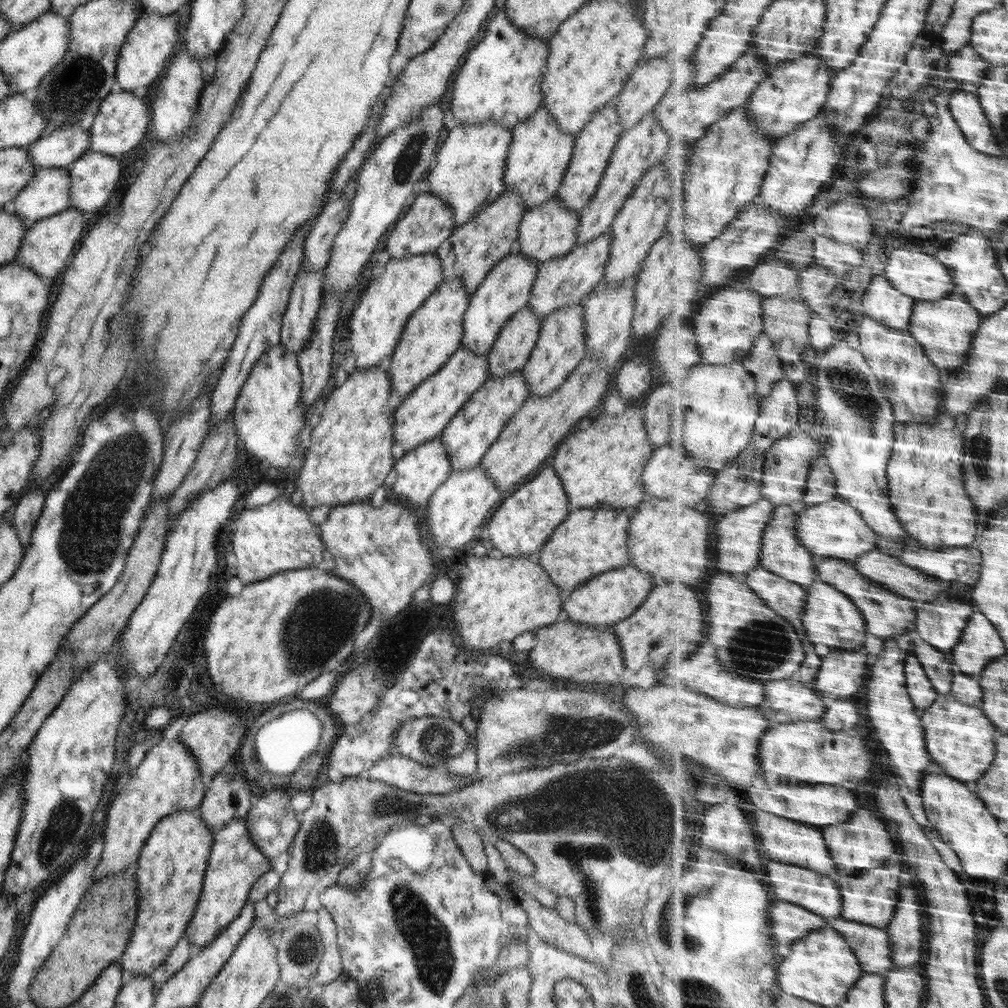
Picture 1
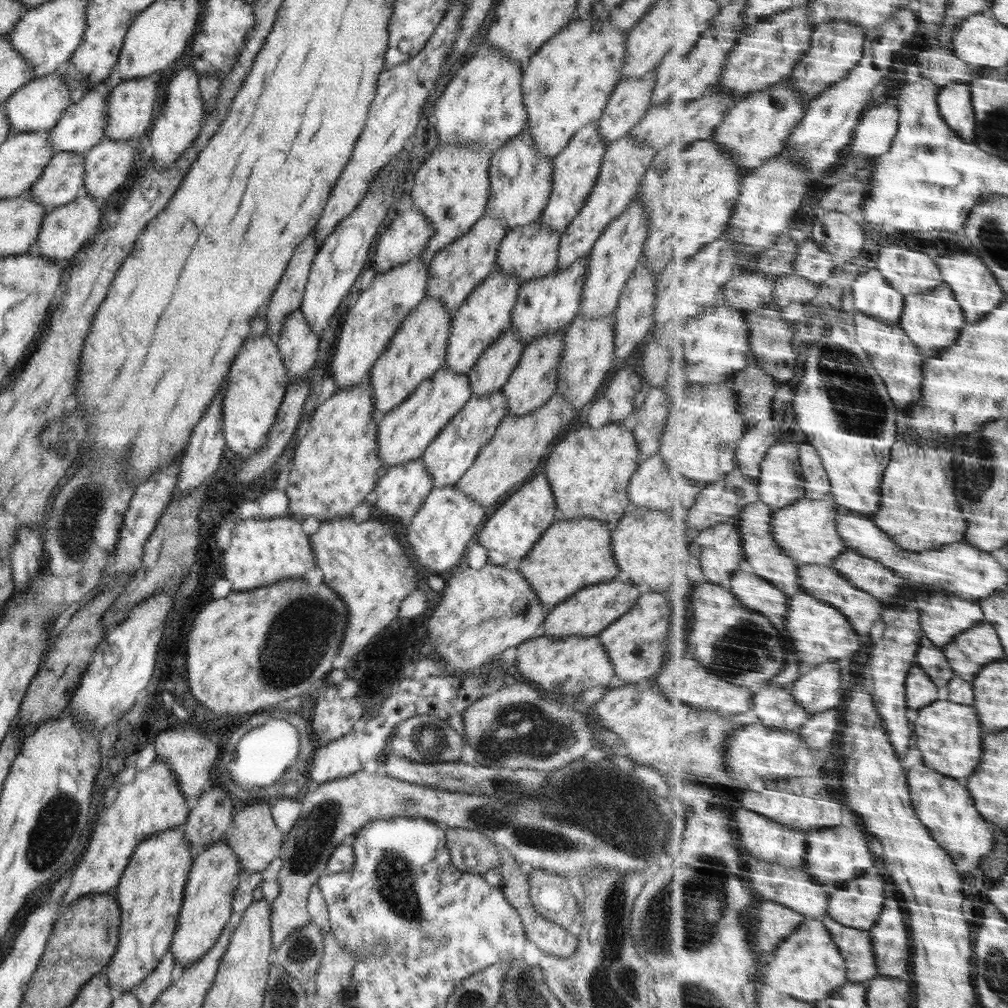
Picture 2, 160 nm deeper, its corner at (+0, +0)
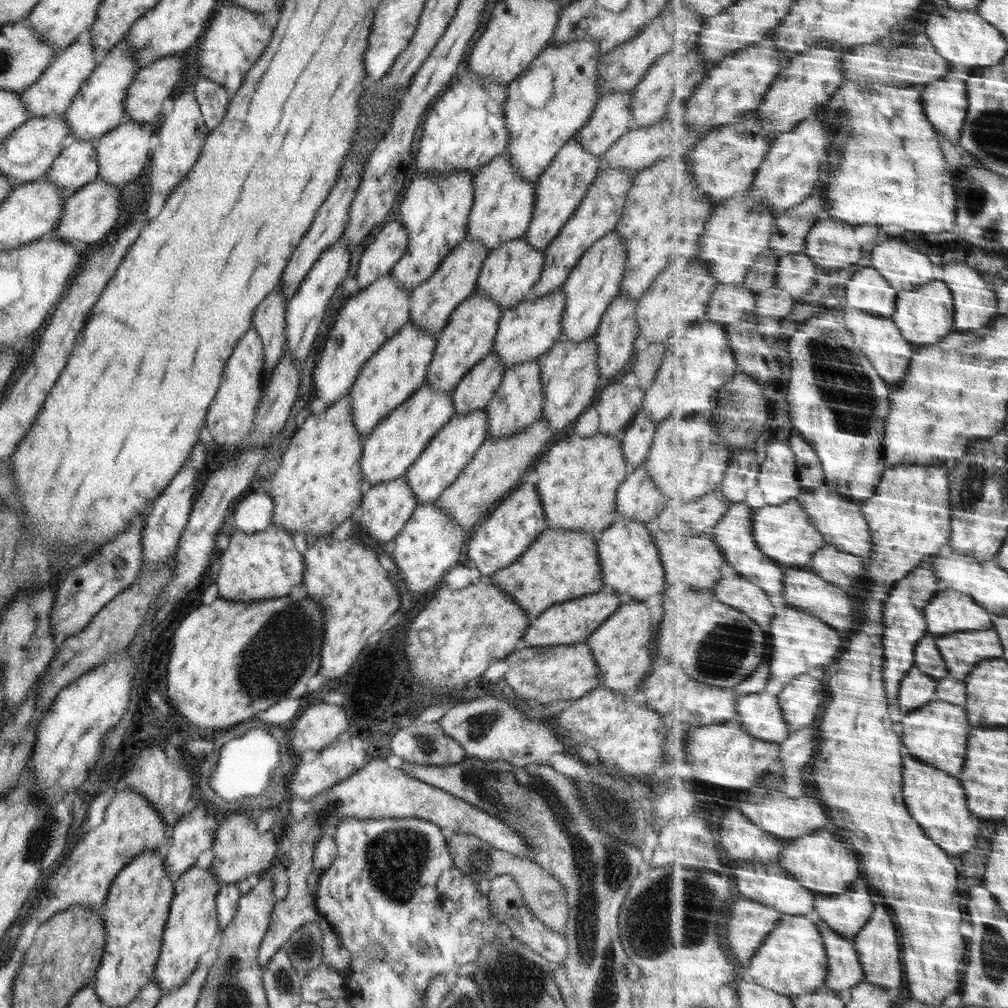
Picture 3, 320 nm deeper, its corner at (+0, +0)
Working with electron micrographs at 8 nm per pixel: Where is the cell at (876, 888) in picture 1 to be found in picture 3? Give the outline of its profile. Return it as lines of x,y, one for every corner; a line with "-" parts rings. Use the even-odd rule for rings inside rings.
866,878
858,880
854,892
826,895
826,898
820,896
818,894
816,911
821,919
850,940
860,934
876,910

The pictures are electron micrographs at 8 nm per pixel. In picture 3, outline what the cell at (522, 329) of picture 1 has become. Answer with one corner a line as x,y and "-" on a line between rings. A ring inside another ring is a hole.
495,352
474,365
454,387
452,395
455,415
470,414
485,408
503,379
506,366

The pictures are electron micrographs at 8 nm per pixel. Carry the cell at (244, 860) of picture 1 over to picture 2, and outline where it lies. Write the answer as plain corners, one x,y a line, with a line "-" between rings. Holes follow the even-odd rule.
225,836
218,843
199,851
193,858
169,948
175,962
188,967
215,945
232,914
233,894
242,874
244,872
239,865
239,858
227,845

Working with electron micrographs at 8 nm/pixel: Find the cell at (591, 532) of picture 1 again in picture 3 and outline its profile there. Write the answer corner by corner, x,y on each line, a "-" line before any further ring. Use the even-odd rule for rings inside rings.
546,528
513,564
491,574
491,581
520,605
530,622
549,606
606,589
598,559
595,534
576,531
556,532

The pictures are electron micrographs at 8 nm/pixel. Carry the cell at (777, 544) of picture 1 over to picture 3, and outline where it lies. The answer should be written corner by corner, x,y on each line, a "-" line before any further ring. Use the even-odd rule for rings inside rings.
736,502
710,534
714,534
718,545
722,547
728,564
733,566
742,577
746,576
754,584
762,587
770,595
775,606
781,609
787,606
785,585
787,570
784,570
779,563
776,563
774,559
760,550
760,543
754,537
754,532
756,532
756,529
754,529
754,524
756,524
755,514
756,510
753,511
747,503

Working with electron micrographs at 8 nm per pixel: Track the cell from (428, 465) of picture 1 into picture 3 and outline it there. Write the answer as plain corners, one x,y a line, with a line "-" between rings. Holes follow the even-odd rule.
405,475
388,482
374,484
366,489
363,494
360,505
363,514
358,518
356,525
362,532
366,532
370,538
390,546
394,538
399,535
406,525
417,505
417,496
407,483

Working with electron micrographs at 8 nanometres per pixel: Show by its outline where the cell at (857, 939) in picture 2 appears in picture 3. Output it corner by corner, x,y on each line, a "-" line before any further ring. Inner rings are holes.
816,910
808,913
807,917
819,926
828,949
830,966
825,989
844,992
864,982
866,969
862,964
854,939
845,938
843,934
834,930
825,920
821,919

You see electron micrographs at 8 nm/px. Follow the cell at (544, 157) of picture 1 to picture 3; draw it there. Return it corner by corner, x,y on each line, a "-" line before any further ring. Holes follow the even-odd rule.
507,150
494,157
473,174
474,200
467,218
467,238
479,240
488,250
503,242
521,238
530,226
536,199
537,183
528,183
511,165

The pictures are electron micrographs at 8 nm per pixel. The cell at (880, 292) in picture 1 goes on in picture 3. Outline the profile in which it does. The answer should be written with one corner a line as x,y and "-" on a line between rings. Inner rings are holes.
873,266
858,272
848,284
848,302
862,312
893,317
901,291

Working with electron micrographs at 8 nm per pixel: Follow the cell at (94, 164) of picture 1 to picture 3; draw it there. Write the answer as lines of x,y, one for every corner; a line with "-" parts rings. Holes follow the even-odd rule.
125,120
114,130
96,140
93,145
97,150
97,163
99,175
104,182
118,188
126,182
132,182
146,164
149,163
150,154
158,144
158,137
154,134
154,127
146,123
136,123

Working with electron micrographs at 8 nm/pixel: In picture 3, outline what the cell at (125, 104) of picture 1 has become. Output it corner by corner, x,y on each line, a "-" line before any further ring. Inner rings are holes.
172,54
166,58
158,58
152,64
144,66
138,70
134,81
130,84
125,98
124,110
126,110
126,120
136,123
154,124
162,117
162,104
168,99
172,99
172,92
182,84
184,74
184,64
180,60
180,55

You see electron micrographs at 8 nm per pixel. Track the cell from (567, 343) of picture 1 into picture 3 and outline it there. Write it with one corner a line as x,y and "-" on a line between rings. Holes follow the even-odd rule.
539,358
506,368
502,382
485,407
488,437
507,436
530,428
542,417
542,383
540,382

